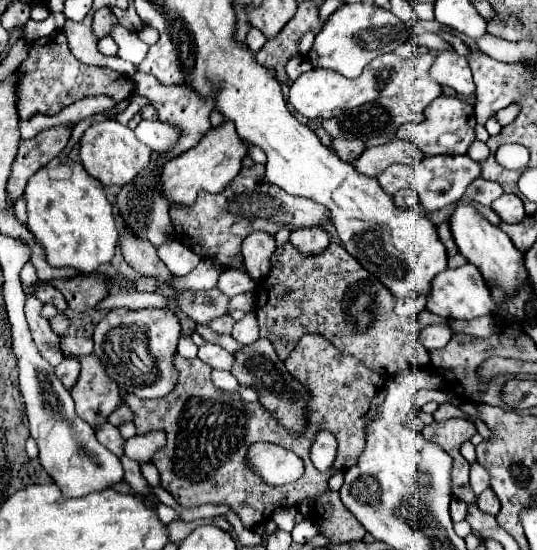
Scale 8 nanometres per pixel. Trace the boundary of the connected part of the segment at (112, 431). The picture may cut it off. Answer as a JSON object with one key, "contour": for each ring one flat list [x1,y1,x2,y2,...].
{"contour":[[105,423,103,427,97,427,97,439,99,439,99,443,105,445,113,455,123,457,125,439,121,437,121,433,119,433,117,427,113,427,111,423]]}

